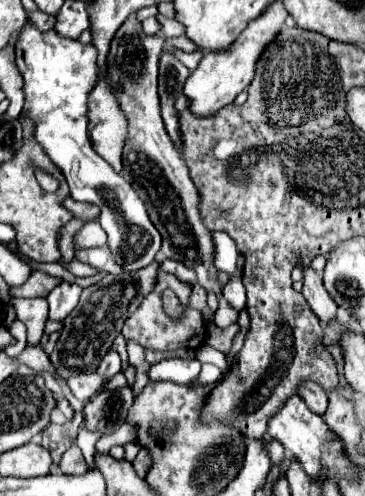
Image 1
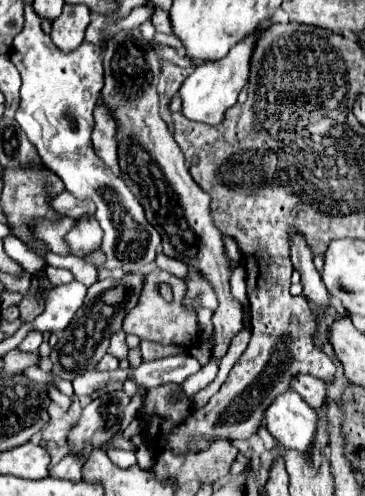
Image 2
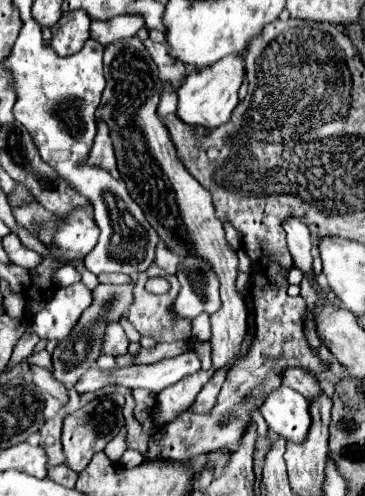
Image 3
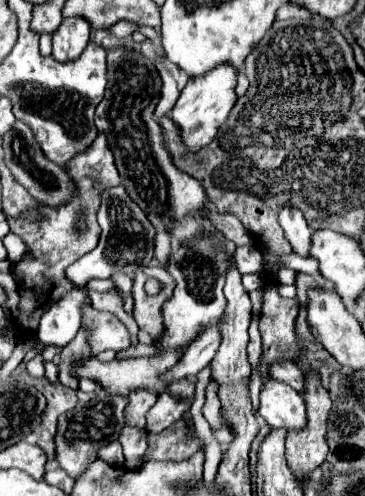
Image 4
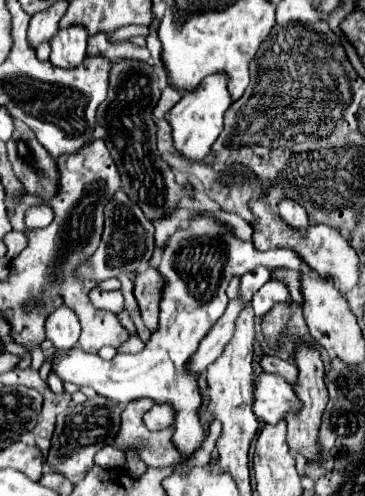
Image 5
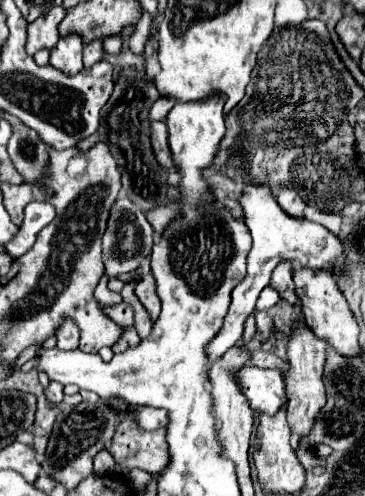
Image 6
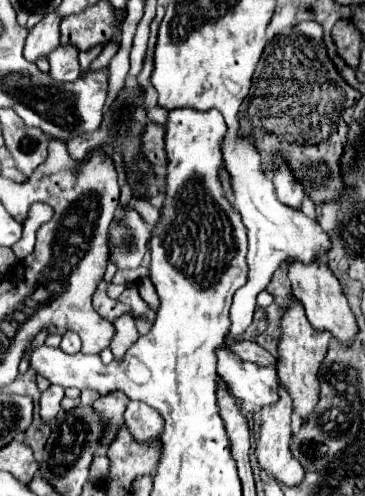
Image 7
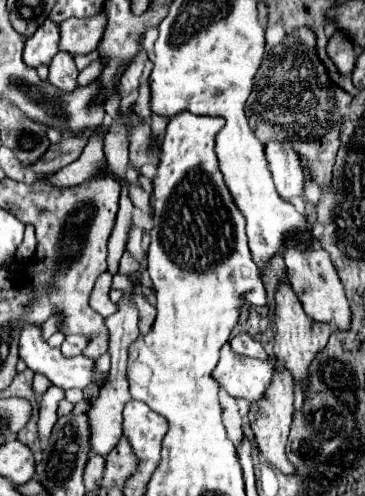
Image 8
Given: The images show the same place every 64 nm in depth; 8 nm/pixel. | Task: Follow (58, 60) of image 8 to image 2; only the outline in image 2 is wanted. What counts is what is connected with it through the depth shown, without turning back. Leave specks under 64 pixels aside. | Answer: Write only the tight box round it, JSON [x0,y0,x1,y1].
[52,4,90,52]

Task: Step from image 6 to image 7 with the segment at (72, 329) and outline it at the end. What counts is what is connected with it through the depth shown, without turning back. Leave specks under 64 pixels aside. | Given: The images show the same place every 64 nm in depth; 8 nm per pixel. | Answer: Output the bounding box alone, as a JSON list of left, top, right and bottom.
[60,332,80,354]

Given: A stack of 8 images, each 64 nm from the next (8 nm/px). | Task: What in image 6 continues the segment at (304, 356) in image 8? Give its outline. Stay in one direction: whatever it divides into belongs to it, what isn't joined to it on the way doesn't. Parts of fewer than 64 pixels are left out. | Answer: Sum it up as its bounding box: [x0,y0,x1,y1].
[284,322,328,438]

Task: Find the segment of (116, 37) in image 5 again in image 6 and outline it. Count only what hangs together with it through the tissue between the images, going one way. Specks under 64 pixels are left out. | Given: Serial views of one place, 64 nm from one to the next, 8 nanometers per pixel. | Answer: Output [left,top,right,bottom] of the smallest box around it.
[103,35,122,54]

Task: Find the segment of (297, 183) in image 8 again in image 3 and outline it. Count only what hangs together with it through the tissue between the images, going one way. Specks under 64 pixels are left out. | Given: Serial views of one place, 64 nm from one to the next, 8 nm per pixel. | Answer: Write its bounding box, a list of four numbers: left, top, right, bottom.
[284,218,324,294]

